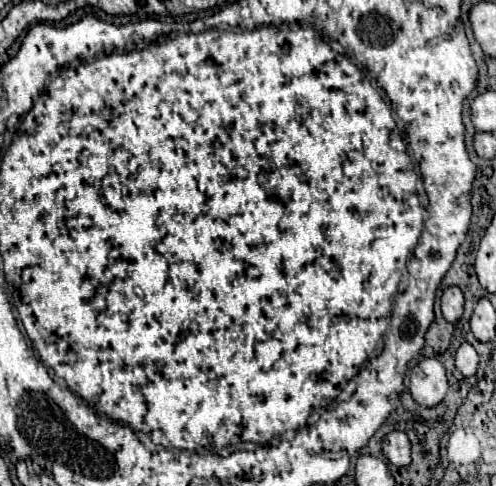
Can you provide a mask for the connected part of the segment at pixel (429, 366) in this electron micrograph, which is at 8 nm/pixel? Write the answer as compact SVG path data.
M435 358L421 360L411 370L409 390L411 390L413 400L425 408L433 408L433 406L441 404L443 398L447 396L447 390L449 390L443 364Z

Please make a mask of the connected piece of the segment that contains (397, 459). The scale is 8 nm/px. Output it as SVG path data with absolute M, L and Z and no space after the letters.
M389 432L383 442L383 454L393 466L407 466L411 462L411 442L405 432Z

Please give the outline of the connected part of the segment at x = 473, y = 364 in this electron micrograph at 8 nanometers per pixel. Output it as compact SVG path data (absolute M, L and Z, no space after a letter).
M463 342L455 354L455 366L457 370L469 378L477 372L477 366L479 366L479 356L475 352L475 348L469 344L469 342Z

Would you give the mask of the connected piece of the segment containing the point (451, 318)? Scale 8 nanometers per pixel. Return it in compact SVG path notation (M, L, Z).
M449 286L443 290L443 296L441 296L441 310L443 310L443 316L447 322L451 324L457 324L463 316L463 294L457 286Z

